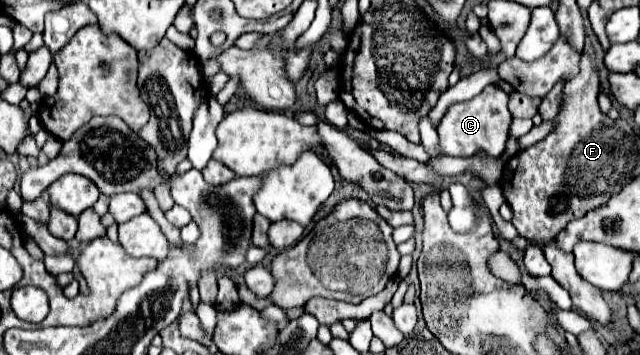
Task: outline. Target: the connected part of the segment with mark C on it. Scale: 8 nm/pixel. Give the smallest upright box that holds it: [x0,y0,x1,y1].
[435,85,511,157]

